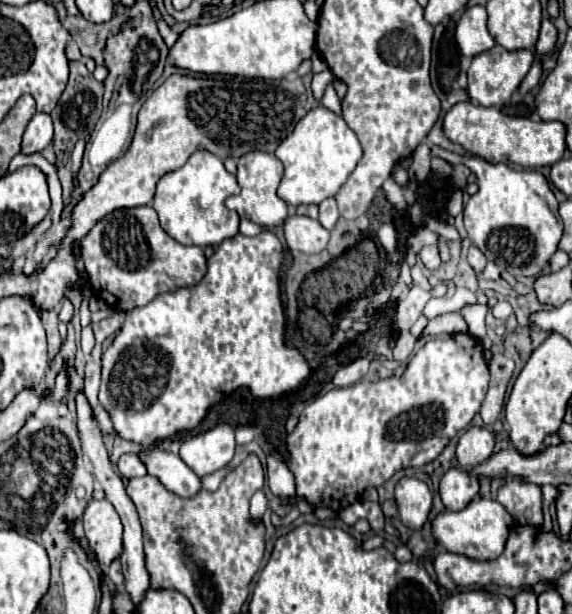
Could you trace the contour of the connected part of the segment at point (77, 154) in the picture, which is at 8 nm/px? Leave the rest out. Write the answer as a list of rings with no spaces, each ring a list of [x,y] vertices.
[[[80,139],[76,142],[74,149],[72,151],[71,155],[71,160],[72,160],[72,174],[73,174],[73,185],[77,186],[78,185],[78,171],[81,167],[82,159],[83,159],[83,154],[85,151],[85,141],[83,139]]]

